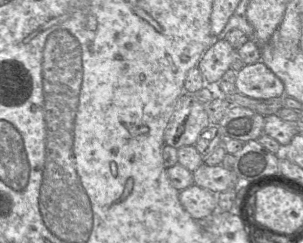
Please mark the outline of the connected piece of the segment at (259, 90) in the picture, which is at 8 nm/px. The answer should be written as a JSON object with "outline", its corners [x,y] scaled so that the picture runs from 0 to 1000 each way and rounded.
{"outline":[[[868,251],[809,267],[779,321],[782,383],[842,407],[941,395],[937,342]]]}

